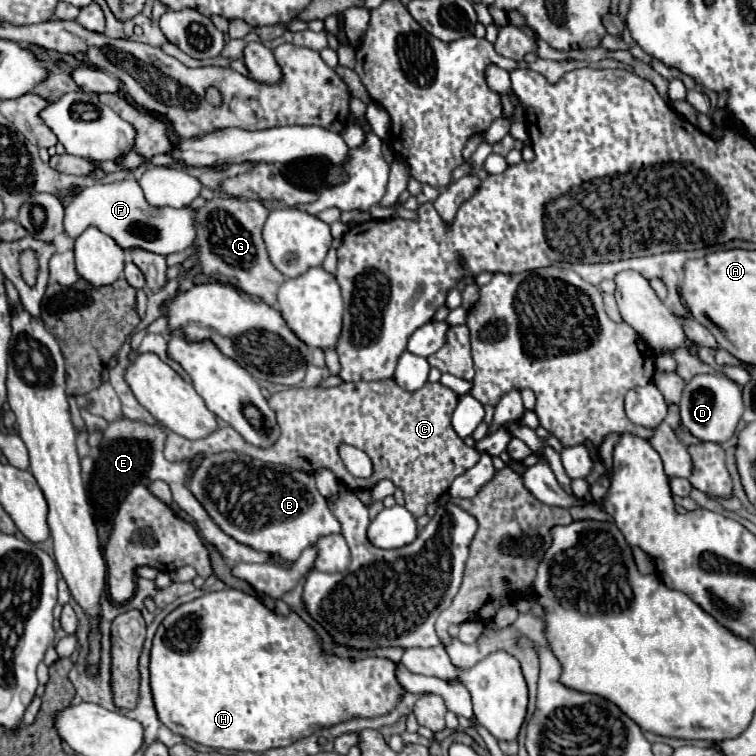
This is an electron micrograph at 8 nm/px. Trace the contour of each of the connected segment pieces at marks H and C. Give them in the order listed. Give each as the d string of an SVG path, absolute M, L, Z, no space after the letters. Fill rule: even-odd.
M233 588L207 592L163 618L151 646L149 686L157 716L173 734L211 748L249 752L289 746L345 718L381 716L393 710L405 694L397 684L393 662L381 658L343 660L325 656L315 632L295 612L289 616L273 614L257 598Z
M393 378L339 384L335 388L289 388L269 398L269 406L275 412L281 430L281 436L271 446L253 446L231 426L195 442L169 432L165 438L165 458L171 462L189 462L199 452L215 454L239 450L251 458L273 464L279 462L311 474L319 470L319 466L325 466L351 490L369 490L379 480L387 478L405 492L407 510L415 516L423 516L429 502L439 500L457 476L479 462L479 452L473 446L467 446L451 426L451 414L457 400L457 394L443 384L425 384L417 392L407 392L401 390ZM339 442L353 444L371 458L373 474L369 478L355 478L349 474L337 454Z

